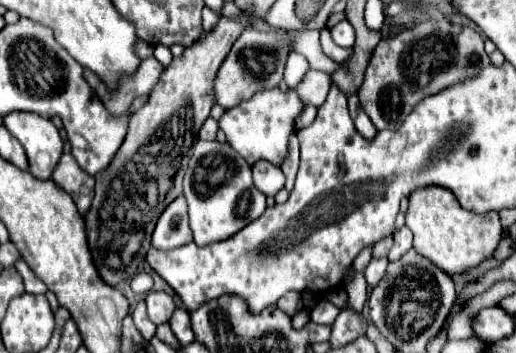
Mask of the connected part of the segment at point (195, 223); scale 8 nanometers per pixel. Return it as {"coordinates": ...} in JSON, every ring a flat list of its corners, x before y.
{"coordinates":[[216,140,196,142,184,176,184,198,188,204,190,230,198,246,208,246,234,236,266,210,266,196,256,192,248,164,244,164,228,144,220,144]]}

